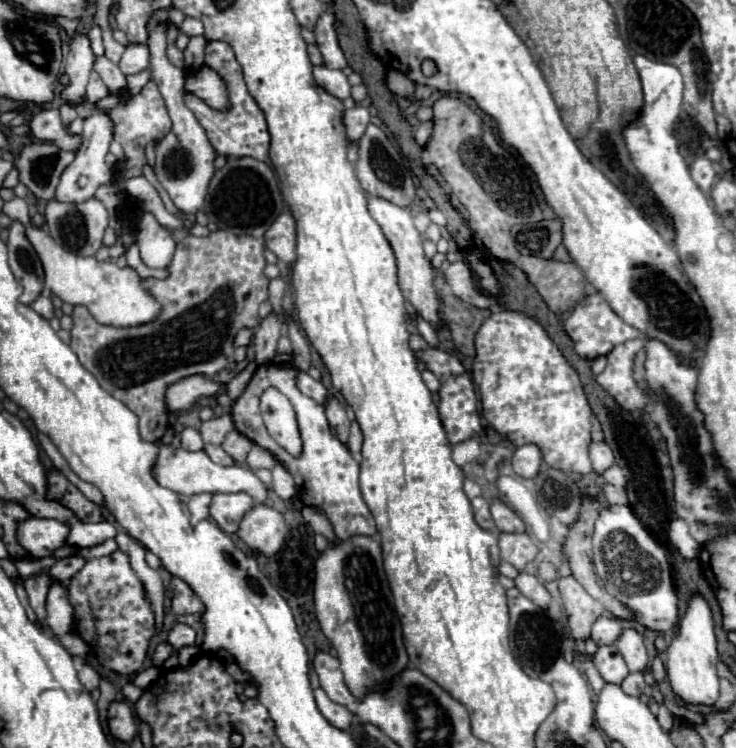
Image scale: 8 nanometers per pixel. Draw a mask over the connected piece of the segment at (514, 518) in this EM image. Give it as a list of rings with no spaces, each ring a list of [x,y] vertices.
[[[492,500],[490,512],[500,532],[526,532],[526,524],[522,522],[522,518],[514,510],[510,510],[502,500]]]

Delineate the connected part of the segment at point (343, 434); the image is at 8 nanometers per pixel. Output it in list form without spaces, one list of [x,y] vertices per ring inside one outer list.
[[[328,398],[326,402],[326,416],[332,428],[338,430],[338,438],[346,444],[348,440],[348,430],[350,430],[350,420],[346,418],[346,410],[338,398]]]

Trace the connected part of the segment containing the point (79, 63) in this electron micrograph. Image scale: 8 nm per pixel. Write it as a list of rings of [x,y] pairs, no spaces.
[[[78,34],[70,40],[70,52],[66,56],[66,74],[70,76],[70,86],[62,92],[70,104],[78,104],[86,94],[88,76],[94,66],[94,52],[88,34]]]

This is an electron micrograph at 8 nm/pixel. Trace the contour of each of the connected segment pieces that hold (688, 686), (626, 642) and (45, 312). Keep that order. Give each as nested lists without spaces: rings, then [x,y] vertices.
[[[694,594],[686,606],[686,612],[678,626],[678,636],[668,646],[668,660],[666,672],[672,690],[690,704],[706,704],[712,706],[718,700],[718,648],[716,648],[716,634],[714,634],[714,618],[708,600],[702,594]]]
[[[624,628],[620,638],[616,640],[616,646],[618,650],[622,652],[628,668],[632,672],[644,672],[646,666],[648,666],[648,652],[646,652],[646,646],[644,646],[644,638],[638,630],[634,628]]]
[[[42,292],[30,306],[32,306],[40,316],[44,316],[46,320],[50,320],[50,318],[54,316],[54,306],[52,306],[50,292]]]

